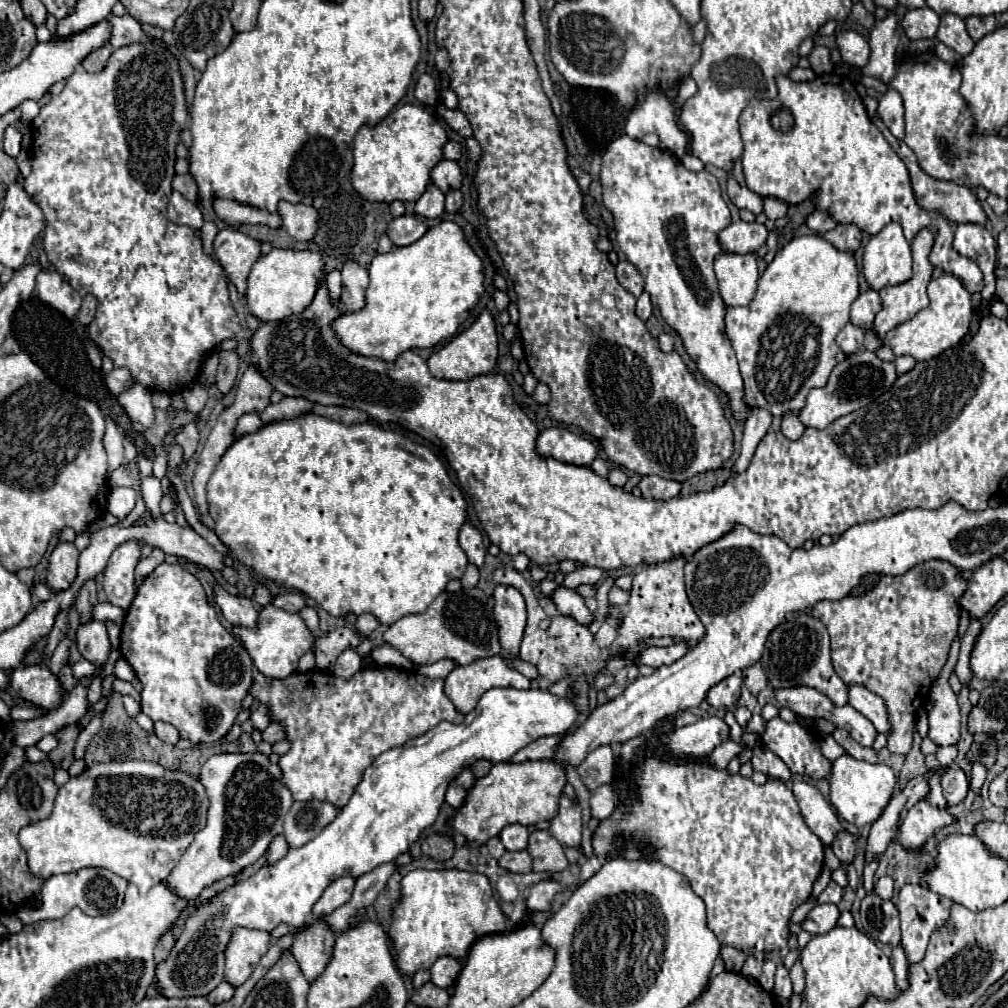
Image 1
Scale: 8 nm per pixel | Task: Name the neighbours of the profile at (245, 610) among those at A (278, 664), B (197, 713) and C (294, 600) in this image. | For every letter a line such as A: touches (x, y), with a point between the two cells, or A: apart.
A: touches (248, 628)
B: touches (218, 611)
C: apart

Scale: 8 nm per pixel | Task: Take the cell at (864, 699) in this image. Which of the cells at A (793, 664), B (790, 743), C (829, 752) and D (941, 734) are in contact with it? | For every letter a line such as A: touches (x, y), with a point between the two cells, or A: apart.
A: touches (847, 694)
B: apart
C: apart
D: apart

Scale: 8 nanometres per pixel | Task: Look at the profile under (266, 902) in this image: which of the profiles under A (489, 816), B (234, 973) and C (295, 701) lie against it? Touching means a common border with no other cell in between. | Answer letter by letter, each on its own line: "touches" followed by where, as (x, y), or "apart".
A: touches (500, 760)
B: touches (229, 940)
C: touches (399, 746)

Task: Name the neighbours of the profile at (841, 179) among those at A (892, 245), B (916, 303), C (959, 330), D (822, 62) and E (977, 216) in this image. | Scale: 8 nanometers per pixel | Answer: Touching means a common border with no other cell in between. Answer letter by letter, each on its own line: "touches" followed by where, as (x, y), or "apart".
A: touches (897, 224)
B: touches (933, 242)
C: touches (959, 280)
D: touches (825, 73)
E: touches (911, 186)

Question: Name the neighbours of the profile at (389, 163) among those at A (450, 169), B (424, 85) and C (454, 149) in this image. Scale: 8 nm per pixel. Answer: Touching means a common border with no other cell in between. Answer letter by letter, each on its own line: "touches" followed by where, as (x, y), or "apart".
A: touches (431, 170)
B: touches (423, 104)
C: touches (442, 148)

